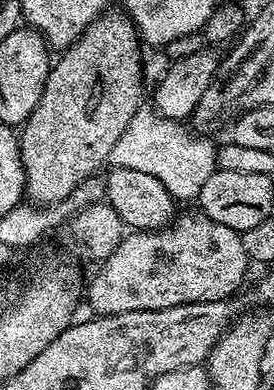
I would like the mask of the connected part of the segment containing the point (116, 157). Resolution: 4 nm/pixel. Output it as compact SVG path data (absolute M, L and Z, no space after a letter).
M139 108L136 116L128 120L128 128L124 128L120 140L112 144L109 165L136 168L136 172L148 172L148 176L156 176L156 180L160 180L160 184L168 188L175 200L197 199L208 176L214 174L218 151L215 143L210 143L209 137L199 136L189 129L186 131L182 126L185 125L181 121L163 118L153 109Z

